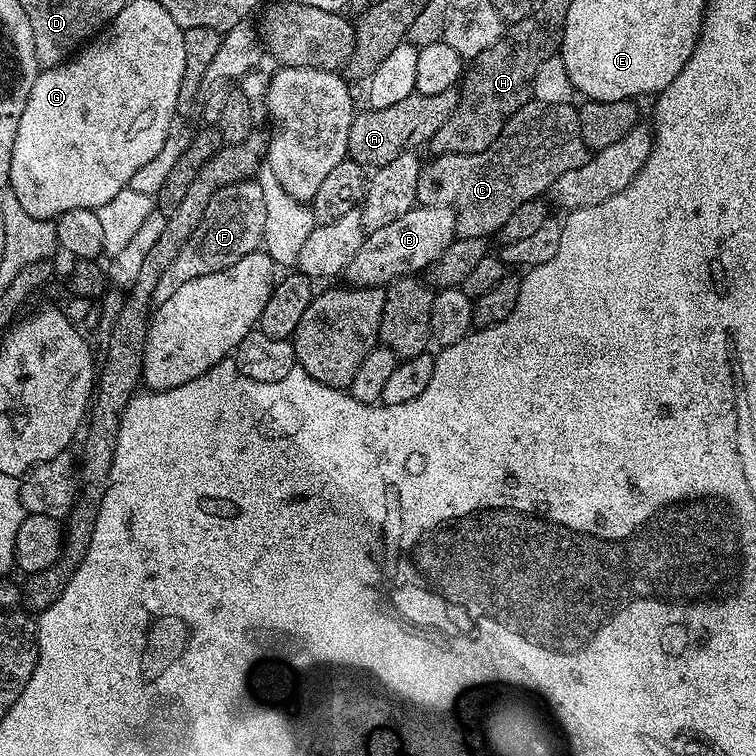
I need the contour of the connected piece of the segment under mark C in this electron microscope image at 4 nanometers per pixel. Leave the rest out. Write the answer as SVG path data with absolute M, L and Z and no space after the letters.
M529 101L513 114L516 120L516 132L507 132L504 128L500 139L492 147L478 154L454 154L447 152L441 156L433 155L432 161L425 163L420 170L416 199L426 206L446 206L456 211L458 217L456 231L466 238L488 238L499 233L502 222L522 206L522 202L543 197L566 170L578 170L588 161L590 149L582 142L580 113L572 104L546 104Z

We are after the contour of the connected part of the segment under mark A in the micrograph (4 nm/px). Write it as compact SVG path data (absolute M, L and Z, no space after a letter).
M456 88L442 90L442 94L422 94L413 92L402 98L402 102L394 102L394 106L373 108L353 115L348 139L348 156L360 164L375 170L403 152L418 149L419 144L427 145L438 134L442 122L454 114L460 104L460 94Z

